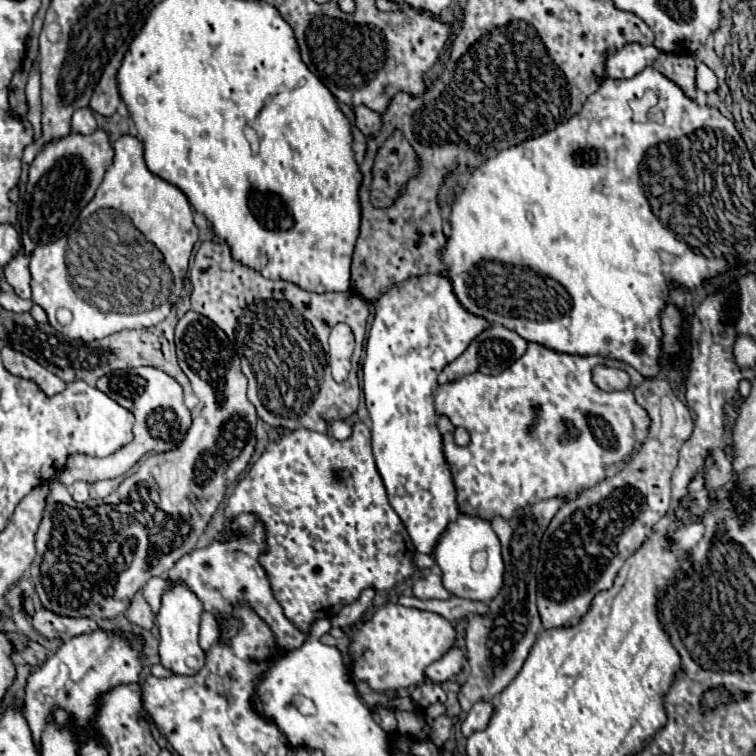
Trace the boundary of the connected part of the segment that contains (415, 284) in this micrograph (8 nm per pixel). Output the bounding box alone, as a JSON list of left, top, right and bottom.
[363,275,489,555]

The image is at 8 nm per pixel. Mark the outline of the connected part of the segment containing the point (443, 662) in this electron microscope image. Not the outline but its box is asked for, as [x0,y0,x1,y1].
[425,647,465,683]

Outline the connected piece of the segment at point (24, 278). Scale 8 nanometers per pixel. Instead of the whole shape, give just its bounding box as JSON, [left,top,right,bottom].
[5,255,31,299]

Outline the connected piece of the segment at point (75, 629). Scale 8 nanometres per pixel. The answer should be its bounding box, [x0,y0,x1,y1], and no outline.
[27,607,97,641]

